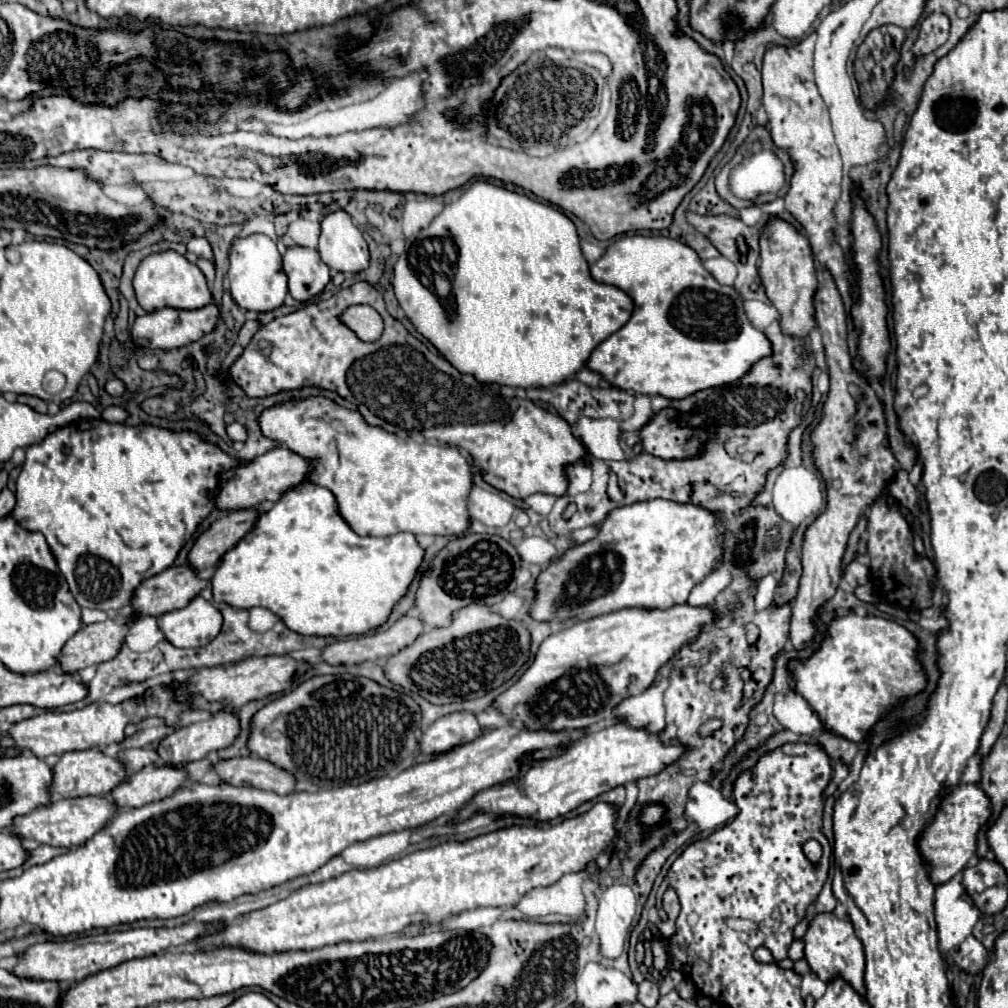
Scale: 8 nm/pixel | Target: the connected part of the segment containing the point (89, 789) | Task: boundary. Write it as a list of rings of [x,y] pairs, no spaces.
[[[82,750],[82,752],[66,752],[60,762],[54,766],[54,782],[52,782],[52,798],[78,798],[78,796],[108,796],[120,782],[126,782],[126,766],[112,756],[106,756],[102,750]]]

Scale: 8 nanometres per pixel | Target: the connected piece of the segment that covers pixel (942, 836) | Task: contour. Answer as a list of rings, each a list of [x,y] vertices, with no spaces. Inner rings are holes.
[[[960,784],[948,792],[940,802],[940,810],[932,824],[926,828],[924,836],[918,840],[924,860],[932,866],[930,880],[932,884],[944,884],[962,872],[976,854],[976,836],[978,830],[990,820],[992,804],[986,792],[978,784]]]

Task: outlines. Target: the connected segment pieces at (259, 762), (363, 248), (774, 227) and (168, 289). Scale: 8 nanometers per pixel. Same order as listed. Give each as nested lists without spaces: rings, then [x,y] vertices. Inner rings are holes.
[[[236,758],[222,760],[214,764],[214,770],[226,784],[232,786],[252,786],[258,790],[276,792],[280,796],[292,794],[296,790],[296,778],[276,764],[262,758]]]
[[[342,210],[332,212],[322,220],[318,252],[322,260],[338,272],[358,274],[370,266],[368,244],[350,216]]]
[[[770,218],[760,234],[760,278],[766,296],[780,312],[780,326],[784,334],[808,336],[814,324],[812,294],[818,286],[818,268],[812,256],[812,248],[806,236],[802,236],[790,222],[782,218]]]
[[[172,250],[144,258],[144,264],[140,264],[134,276],[134,292],[136,292],[138,304],[148,314],[166,306],[182,308],[182,310],[196,310],[196,308],[208,306],[212,300],[212,294],[206,286],[206,278],[200,272],[200,268]]]

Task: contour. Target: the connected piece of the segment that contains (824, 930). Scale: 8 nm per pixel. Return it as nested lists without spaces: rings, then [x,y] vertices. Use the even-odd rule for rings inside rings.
[[[820,914],[814,916],[810,920],[808,932],[804,934],[804,958],[810,966],[810,970],[814,970],[814,974],[824,980],[836,980],[842,978],[844,982],[848,982],[860,996],[866,996],[866,988],[864,988],[864,946],[860,944],[860,940],[854,934],[854,928],[850,922],[838,920],[834,914]]]

